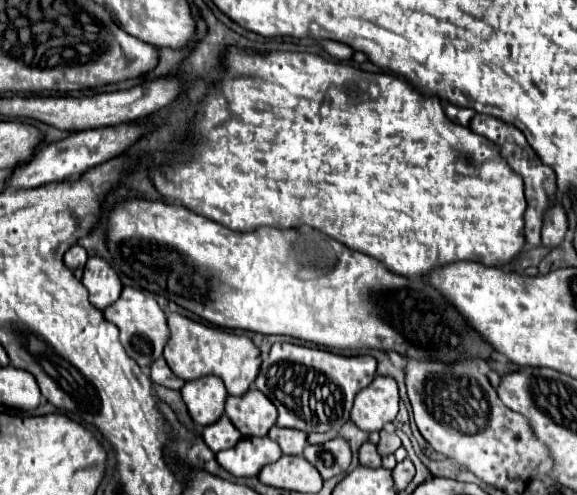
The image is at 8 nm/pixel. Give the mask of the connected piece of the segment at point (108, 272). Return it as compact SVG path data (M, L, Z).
M102 257L88 259L88 263L84 267L82 283L90 293L90 303L98 309L106 309L108 305L116 303L122 293L120 277L110 267L110 263L104 261Z

